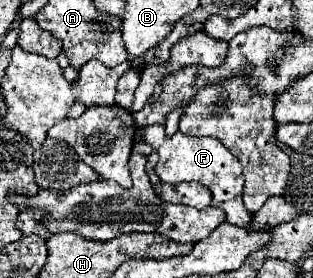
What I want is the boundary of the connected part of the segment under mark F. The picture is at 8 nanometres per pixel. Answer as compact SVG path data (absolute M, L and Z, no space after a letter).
M148 125L148 127L138 127L138 133L142 133L142 139L152 145L152 149L158 153L160 161L156 165L156 173L160 181L164 183L182 183L182 181L198 181L206 185L212 193L212 207L218 207L226 213L226 221L238 227L244 227L250 223L252 215L248 209L244 209L242 203L242 187L244 187L244 177L242 177L242 165L240 161L226 149L218 139L214 137L190 137L184 133L176 133L174 137L164 135L162 125Z

